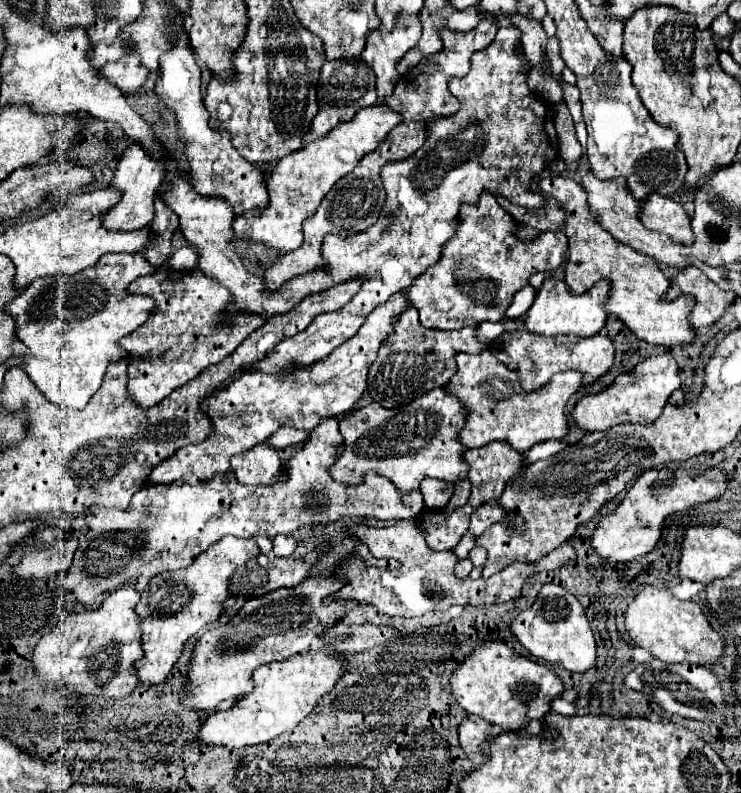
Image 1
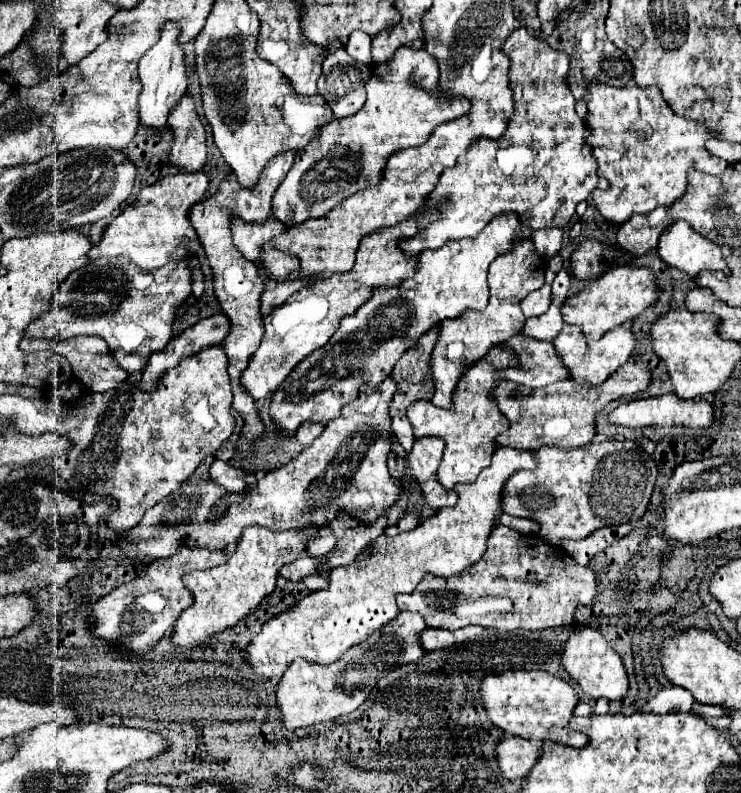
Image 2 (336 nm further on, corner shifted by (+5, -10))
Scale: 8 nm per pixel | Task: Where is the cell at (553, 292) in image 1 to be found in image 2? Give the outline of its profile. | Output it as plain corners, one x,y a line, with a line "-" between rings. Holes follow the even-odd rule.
613,266
603,276
591,280
575,296
569,296
561,304
561,314
563,314
563,322
579,326
583,330
583,336
589,342
589,340
599,340
611,328
629,324
647,306
657,302
657,296
659,296
659,290
655,286
655,276
651,270
631,268
631,266

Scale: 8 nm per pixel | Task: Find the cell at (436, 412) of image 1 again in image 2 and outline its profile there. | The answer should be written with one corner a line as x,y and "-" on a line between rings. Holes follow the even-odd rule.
491,346
487,356
483,356
469,370
469,374
465,374
459,380
457,388
453,390
449,408
439,408
433,406
431,400
421,400
421,402
413,402
413,406
409,406
407,410
407,418
413,426
415,438
437,436
445,440
445,452
437,468
437,480
445,488
453,488
455,484
463,484
463,482
475,482
479,472
491,464
495,436
499,436
509,428
507,418
497,410
493,400
489,398
491,390
495,388
495,382
501,380
493,370
503,366
517,366
515,354
511,350
501,350
499,346

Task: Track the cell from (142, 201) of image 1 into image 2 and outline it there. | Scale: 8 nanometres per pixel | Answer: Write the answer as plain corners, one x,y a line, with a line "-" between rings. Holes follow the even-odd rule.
173,22
163,24
161,28
161,40
145,52
145,56
139,60
139,78
143,84
143,90
139,94
139,116
141,126
153,134
159,136
167,130
167,118
169,112
181,102
181,98
187,92
187,74
185,74
185,56
181,46
177,44
179,28

